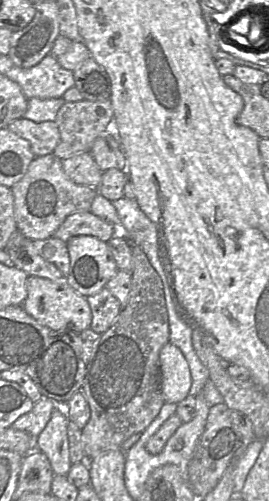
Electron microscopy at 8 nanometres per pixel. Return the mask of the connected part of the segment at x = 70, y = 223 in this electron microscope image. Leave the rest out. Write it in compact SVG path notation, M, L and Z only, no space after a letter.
M85 211L67 216L53 236L67 242L73 236L89 235L108 242L114 232L115 226L112 223Z

